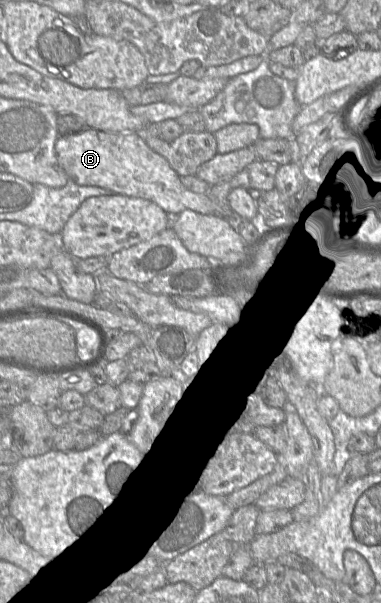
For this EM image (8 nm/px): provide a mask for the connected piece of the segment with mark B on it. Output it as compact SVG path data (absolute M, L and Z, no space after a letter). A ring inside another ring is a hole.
M84 128L78 133L59 136L55 143L58 164L69 179L80 186L96 186L115 194L152 201L166 213L190 209L215 214L215 204L206 193L194 193L181 183L168 161L153 151L137 132L105 132Z

